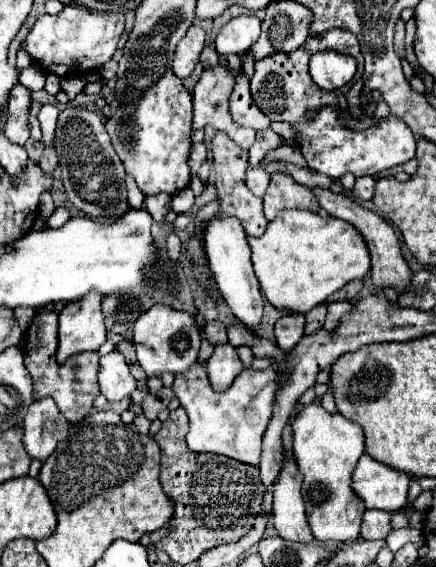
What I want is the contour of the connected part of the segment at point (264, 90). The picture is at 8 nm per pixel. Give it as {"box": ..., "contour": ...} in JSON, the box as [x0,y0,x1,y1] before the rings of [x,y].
{"box":[251,36,337,122],"contour":[[[311,36],[307,42],[295,50],[293,54],[273,54],[255,64],[255,74],[251,78],[251,94],[255,104],[271,118],[277,122],[295,122],[295,118],[303,118],[307,110],[317,110],[319,106],[335,104],[337,94],[325,92],[315,86],[315,82],[309,76],[309,56],[313,52],[323,50],[325,44],[321,44],[321,38]]]}

